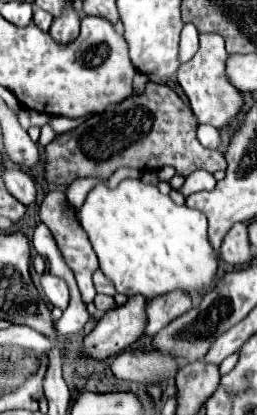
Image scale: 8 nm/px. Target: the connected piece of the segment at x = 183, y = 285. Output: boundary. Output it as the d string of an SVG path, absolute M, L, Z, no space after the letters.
M121 180L115 188L109 188L105 182L99 182L89 194L85 204L79 208L79 222L89 236L89 242L99 258L101 272L113 280L117 292L135 296L143 294L147 300L167 294L171 290L197 292L205 288L215 272L217 258L207 240L207 218L199 210L189 206L179 206L171 200L169 194L161 194L157 186L137 180Z

